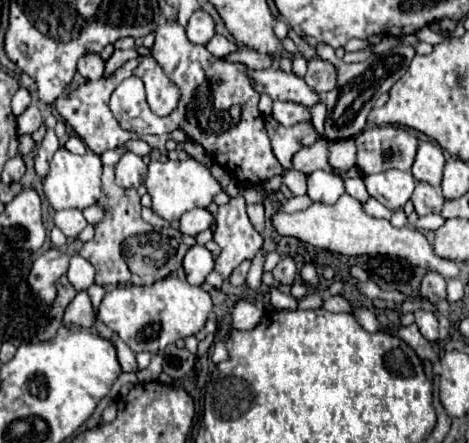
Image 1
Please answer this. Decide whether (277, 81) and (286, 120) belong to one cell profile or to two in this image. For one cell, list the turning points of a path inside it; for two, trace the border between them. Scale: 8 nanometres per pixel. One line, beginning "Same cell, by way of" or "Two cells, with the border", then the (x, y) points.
Two cells, with the border (274, 101), (280, 100), (283, 102), (296, 102), (297, 104), (302, 104), (304, 107), (310, 109)

